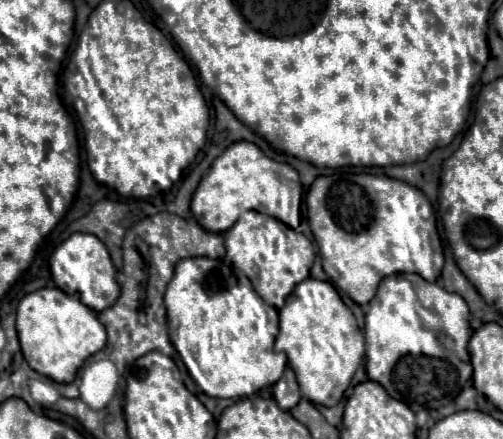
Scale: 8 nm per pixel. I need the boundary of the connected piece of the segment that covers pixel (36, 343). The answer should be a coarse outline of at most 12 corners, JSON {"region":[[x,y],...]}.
{"region":[[58,287],[28,293],[16,331],[28,365],[72,383],[106,345],[96,311]]}

